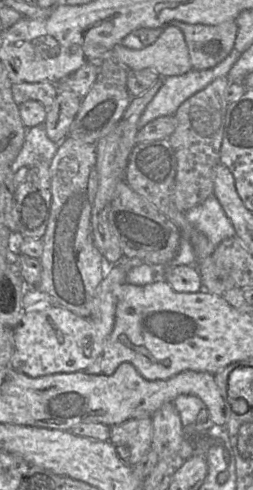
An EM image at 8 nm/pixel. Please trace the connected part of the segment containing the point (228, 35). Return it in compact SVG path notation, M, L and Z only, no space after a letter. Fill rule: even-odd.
M231 19L218 25L189 24L172 21L168 26L177 26L184 35L187 44L192 69L205 70L216 66L223 61L234 49L237 36L235 19Z

